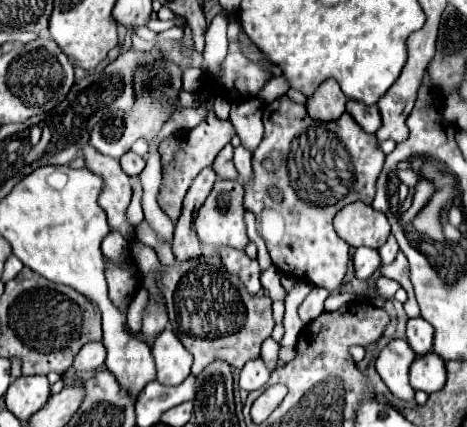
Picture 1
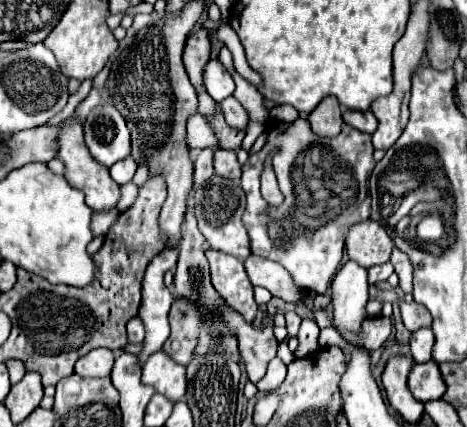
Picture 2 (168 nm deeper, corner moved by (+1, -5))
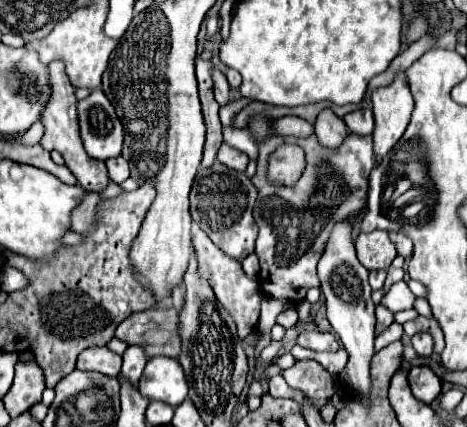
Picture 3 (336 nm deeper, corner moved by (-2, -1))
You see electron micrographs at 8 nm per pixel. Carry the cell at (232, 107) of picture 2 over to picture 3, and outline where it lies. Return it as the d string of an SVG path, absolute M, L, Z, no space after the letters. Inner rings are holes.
M212 68L212 80L214 80L214 96L216 96L216 102L220 106L228 104L230 98L228 98L228 92L230 92L230 86L226 82L226 76L218 70L218 68Z

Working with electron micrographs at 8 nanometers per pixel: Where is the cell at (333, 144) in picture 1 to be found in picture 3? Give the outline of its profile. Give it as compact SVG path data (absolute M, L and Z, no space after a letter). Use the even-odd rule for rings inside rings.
M348 134L344 144L336 150L320 146L316 136L290 138L290 144L298 144L306 152L306 170L294 186L270 184L266 178L268 158L276 146L286 142L286 138L276 136L258 146L258 172L252 178L252 184L258 188L258 200L254 206L254 220L260 228L256 254L268 274L258 276L258 284L266 296L298 304L306 298L308 288L320 286L316 264L324 252L332 226L340 220L352 222L366 204L368 176L374 168L374 150L370 136Z

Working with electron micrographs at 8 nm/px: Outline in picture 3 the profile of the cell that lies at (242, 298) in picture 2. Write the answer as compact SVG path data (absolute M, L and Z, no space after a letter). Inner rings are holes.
M204 232L194 236L194 250L198 256L198 272L200 278L214 290L216 300L232 314L236 328L238 328L238 336L244 338L248 336L256 324L258 324L258 316L260 316L260 302L262 302L262 292L256 280L248 278L242 270L242 264L230 256L226 256Z

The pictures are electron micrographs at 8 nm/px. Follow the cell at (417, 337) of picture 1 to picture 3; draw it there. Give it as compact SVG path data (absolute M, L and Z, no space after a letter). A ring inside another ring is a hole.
M420 332L420 334L412 336L412 346L414 346L418 356L428 358L432 354L432 350L434 350L434 340L432 340L432 336L428 332Z

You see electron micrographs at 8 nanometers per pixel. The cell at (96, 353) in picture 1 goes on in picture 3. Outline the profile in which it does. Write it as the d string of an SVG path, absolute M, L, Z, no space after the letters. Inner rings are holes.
M106 346L102 348L86 348L80 356L78 356L78 370L94 370L106 376L118 376L120 374L120 366L122 366L122 356L108 350Z

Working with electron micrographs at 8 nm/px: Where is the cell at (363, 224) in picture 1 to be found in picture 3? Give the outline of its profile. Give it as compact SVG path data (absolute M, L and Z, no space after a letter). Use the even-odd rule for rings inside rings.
M374 230L356 238L356 252L362 266L368 270L388 270L396 258L396 248L388 238L386 230Z

